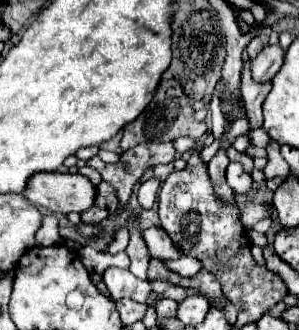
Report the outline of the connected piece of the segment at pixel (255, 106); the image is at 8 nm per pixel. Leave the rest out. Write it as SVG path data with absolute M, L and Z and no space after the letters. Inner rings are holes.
M244 62L242 78L240 78L240 92L248 110L250 128L262 126L262 102L264 102L264 96L270 92L270 86L272 86L270 82L266 84L254 82L254 78L250 78L250 62Z

